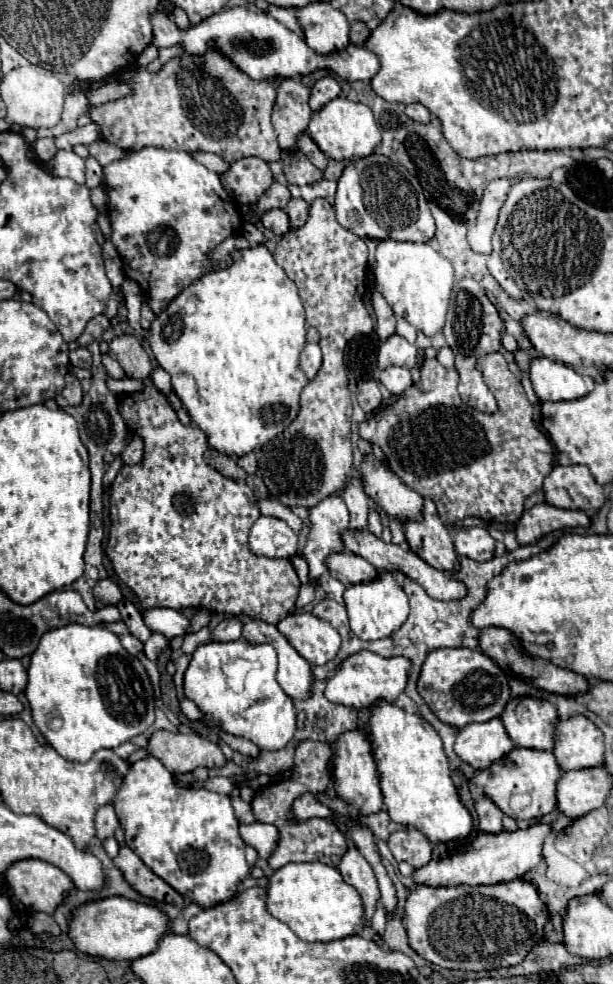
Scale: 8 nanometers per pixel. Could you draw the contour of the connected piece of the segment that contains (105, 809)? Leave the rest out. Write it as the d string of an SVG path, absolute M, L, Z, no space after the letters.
M103 805L99 807L97 815L95 815L95 829L97 829L97 837L101 841L105 841L107 837L113 837L115 835L115 829L119 827L119 821L117 821L117 815L115 815L115 809L113 805Z

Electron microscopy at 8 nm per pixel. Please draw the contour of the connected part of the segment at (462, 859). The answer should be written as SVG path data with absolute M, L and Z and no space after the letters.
M531 823L527 829L517 831L501 831L497 835L479 833L467 849L451 853L439 861L429 861L425 867L415 869L413 879L421 885L431 887L449 887L449 885L493 885L503 881L513 881L517 877L523 877L531 869L535 869L543 855L541 847L545 837L553 829L547 823Z

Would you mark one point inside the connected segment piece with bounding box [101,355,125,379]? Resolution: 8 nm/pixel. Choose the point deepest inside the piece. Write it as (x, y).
(113, 368)

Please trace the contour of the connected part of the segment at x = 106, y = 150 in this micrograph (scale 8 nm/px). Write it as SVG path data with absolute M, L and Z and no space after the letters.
M103 139L91 143L87 149L89 149L89 155L95 157L101 165L107 165L107 163L113 163L113 161L119 161L119 159L125 159L129 155L129 151L123 151L123 149L111 145L111 143L103 141Z

